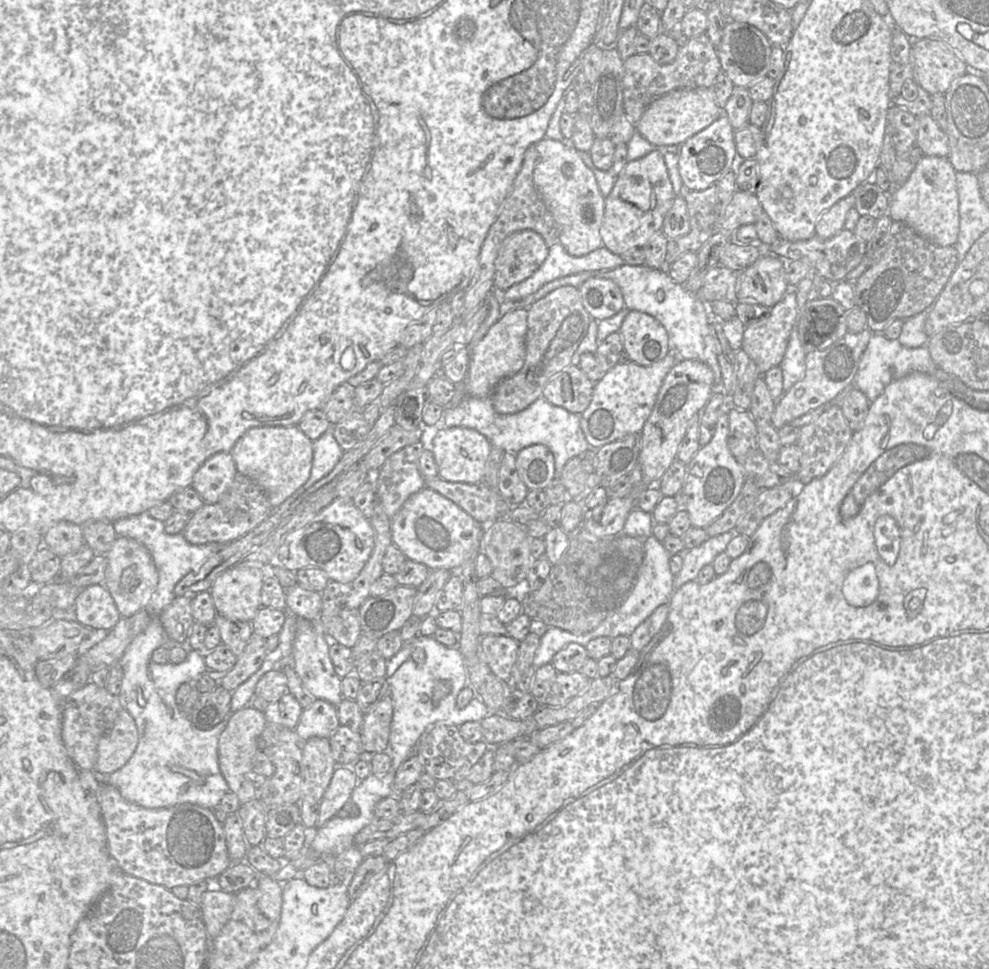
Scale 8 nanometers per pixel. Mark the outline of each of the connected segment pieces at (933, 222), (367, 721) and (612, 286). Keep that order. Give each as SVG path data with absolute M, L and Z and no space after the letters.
M923 155L907 181L898 185L889 196L888 215L893 221L906 223L938 246L953 246L957 242L960 216L956 170L948 158Z
M385 696L370 712L364 715L360 736L367 756L388 749L392 717L393 701L390 696Z
M591 277L578 289L584 308L594 320L610 318L626 307L619 286L610 279Z

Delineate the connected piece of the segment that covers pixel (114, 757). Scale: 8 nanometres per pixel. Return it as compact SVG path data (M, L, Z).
M124 708L113 728L99 741L96 774L102 778L122 768L134 754L138 741L136 722Z

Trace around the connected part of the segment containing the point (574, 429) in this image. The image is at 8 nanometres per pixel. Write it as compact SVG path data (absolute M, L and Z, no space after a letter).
M459 384L452 402L444 408L440 425L449 428L465 427L474 429L484 435L491 446L513 454L531 445L545 445L554 455L554 476L558 478L560 478L565 464L571 458L580 456L592 449L581 429L580 416L569 412L563 407L551 404L543 396L518 413L499 414L495 411L489 398L470 396L466 393L463 384Z

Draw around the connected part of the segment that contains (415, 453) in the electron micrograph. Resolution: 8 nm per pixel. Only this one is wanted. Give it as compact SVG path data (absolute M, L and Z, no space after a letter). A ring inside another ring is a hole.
M427 440L408 445L388 457L376 472L377 501L390 519L412 495L425 488L418 461L427 447Z

